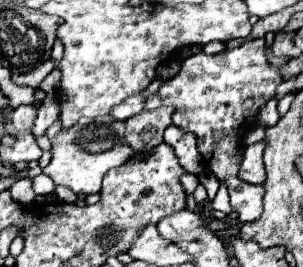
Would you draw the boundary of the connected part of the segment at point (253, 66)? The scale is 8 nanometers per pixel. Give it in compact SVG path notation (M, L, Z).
M253 38L237 48L225 48L219 54L205 54L205 52L197 52L189 58L183 60L181 70L167 82L163 82L161 90L159 90L159 98L163 100L163 106L173 106L175 114L173 114L173 124L179 126L181 130L191 130L197 136L197 144L199 144L199 152L205 158L207 168L221 180L227 184L229 188L229 196L231 196L231 208L233 212L239 214L241 222L253 222L261 216L261 200L263 200L263 186L253 186L247 184L243 180L237 178L237 168L241 162L241 154L239 154L239 144L243 134L253 128L253 124L257 122L257 112L259 108L273 98L277 86L283 82L281 76L281 66L275 66L267 60L265 56L265 40L263 38Z

